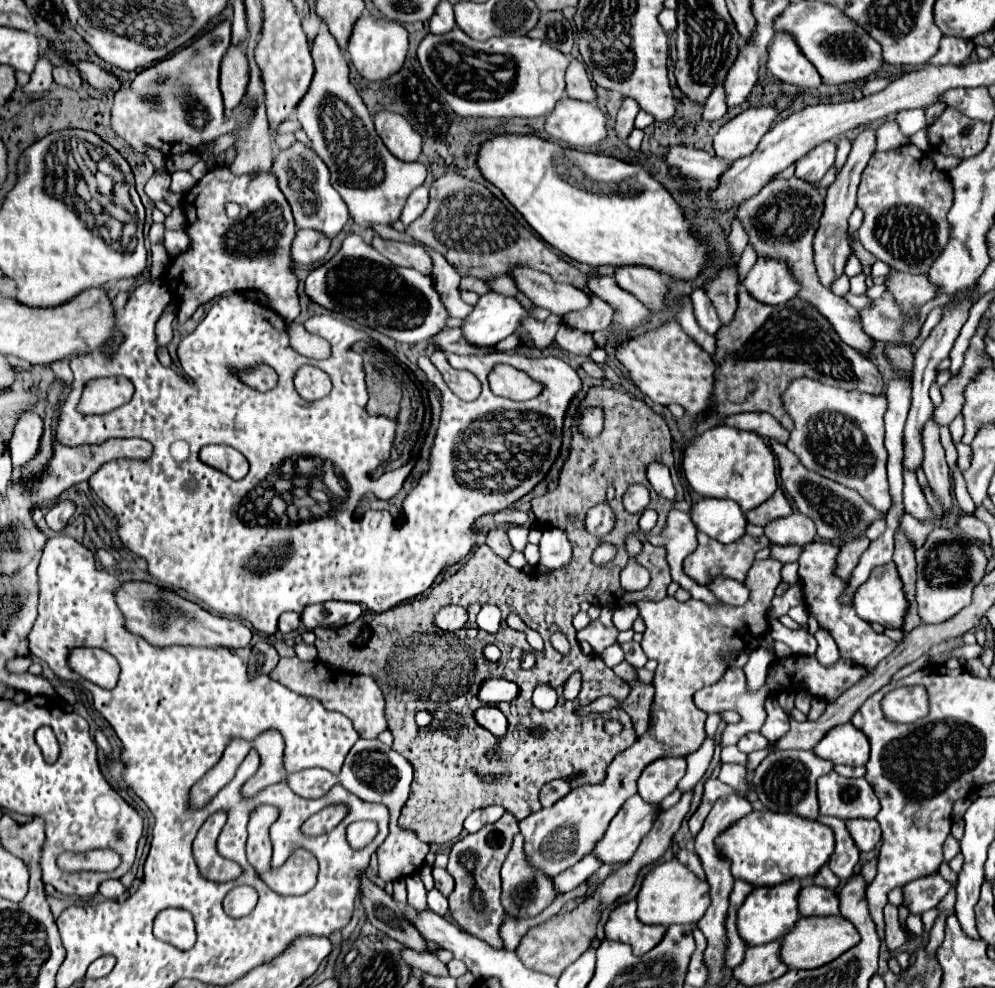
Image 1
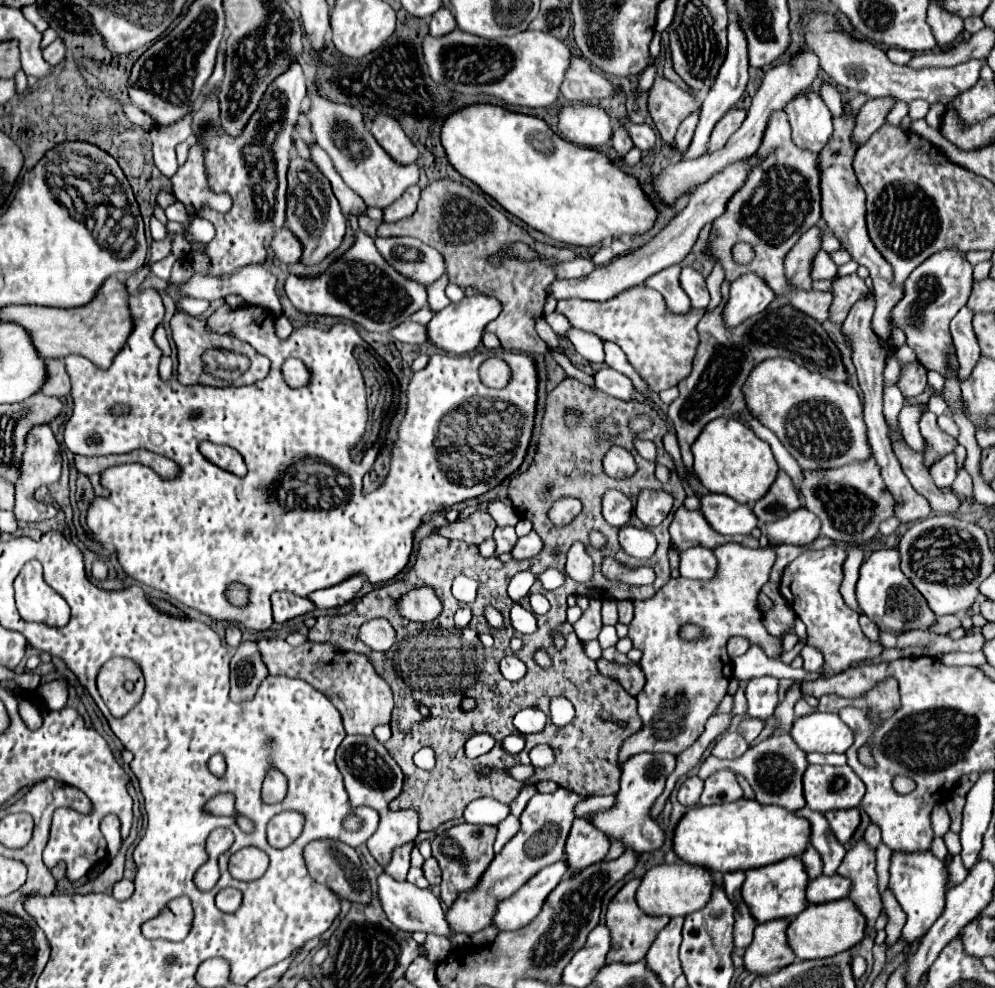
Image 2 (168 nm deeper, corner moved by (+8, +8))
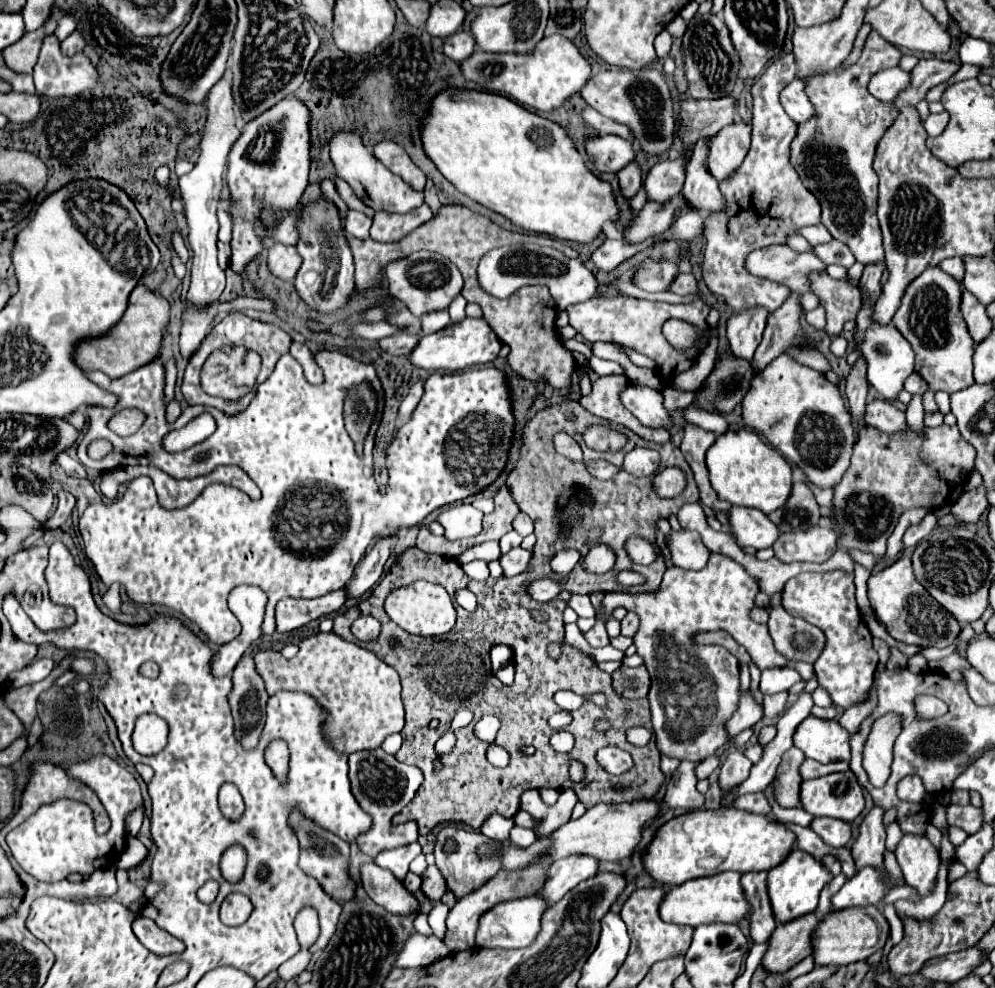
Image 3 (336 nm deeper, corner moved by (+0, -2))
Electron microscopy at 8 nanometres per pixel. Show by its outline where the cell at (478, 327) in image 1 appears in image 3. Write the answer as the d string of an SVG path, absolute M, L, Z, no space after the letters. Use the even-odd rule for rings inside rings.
M466 318L460 324L448 324L444 330L436 334L422 336L416 348L412 350L412 354L408 356L408 360L416 368L422 368L428 372L436 372L436 370L456 372L468 366L482 366L482 364L494 362L498 358L500 348L502 348L502 342L496 338L496 334L492 332L492 328L484 318Z

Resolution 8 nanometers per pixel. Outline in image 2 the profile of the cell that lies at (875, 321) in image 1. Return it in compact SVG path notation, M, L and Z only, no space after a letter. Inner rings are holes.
M858 274L852 276L842 276L834 280L834 302L832 302L832 316L830 320L836 324L842 324L852 308L852 304L856 304L856 300L862 300L864 296L868 296L870 288L864 284L862 278L858 278Z

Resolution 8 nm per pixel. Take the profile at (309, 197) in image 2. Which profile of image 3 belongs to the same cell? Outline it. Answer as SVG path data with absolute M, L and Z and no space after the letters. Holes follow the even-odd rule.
M322 200L304 210L300 220L298 252L302 256L302 266L296 274L296 292L306 306L326 314L344 308L354 292L354 260L340 228L338 210L332 202Z

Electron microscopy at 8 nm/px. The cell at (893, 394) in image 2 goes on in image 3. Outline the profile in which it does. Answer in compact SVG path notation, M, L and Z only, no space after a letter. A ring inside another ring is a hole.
M850 274L846 276L848 282L852 282L858 290L860 290L860 300L862 300L862 308L856 316L856 330L854 330L854 350L858 350L862 354L862 358L866 360L866 368L868 368L868 382L884 396L884 398L894 398L896 394L902 390L904 380L914 372L914 352L908 344L908 340L896 330L896 326L890 324L880 324L874 320L874 302L868 294L868 290L860 288L860 280L852 278Z

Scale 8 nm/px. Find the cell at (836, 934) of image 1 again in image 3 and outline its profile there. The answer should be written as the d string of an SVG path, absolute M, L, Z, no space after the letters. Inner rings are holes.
M864 906L864 908L844 908L832 912L820 920L814 930L814 960L822 966L846 966L852 962L866 960L874 952L882 950L890 936L890 926L880 908Z

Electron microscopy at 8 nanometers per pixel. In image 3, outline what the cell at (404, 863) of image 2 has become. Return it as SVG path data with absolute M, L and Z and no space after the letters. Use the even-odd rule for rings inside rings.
M412 842L408 846L398 846L398 848L392 848L392 850L384 850L380 852L374 862L380 866L380 868L386 868L390 870L396 878L404 878L404 874L408 872L408 864L420 854L420 844L418 842Z

